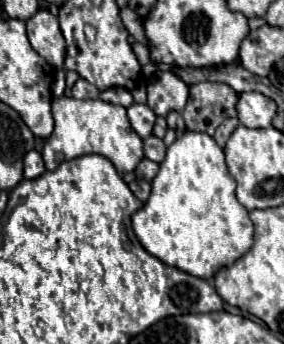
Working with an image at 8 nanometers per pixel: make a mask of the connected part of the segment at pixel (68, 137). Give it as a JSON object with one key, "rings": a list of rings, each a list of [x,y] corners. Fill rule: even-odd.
{"rings":[[[55,98],[53,100],[55,130],[43,146],[43,160],[47,170],[55,170],[61,162],[73,160],[85,154],[101,154],[113,162],[119,174],[133,172],[143,160],[143,140],[133,132],[123,106],[115,106],[103,100],[77,100],[77,98]]]}

